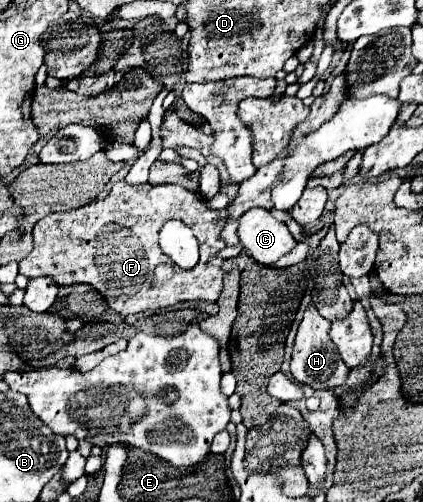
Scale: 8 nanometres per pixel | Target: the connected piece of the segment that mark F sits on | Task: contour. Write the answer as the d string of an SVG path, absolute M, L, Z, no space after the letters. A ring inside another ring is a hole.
M119 181L107 197L69 213L49 213L43 217L33 229L33 251L19 261L19 273L31 279L51 277L59 287L89 283L123 317L147 309L171 307L181 301L215 303L223 289L223 271L209 267L207 261L225 247L221 239L225 223L219 221L227 217L225 209L209 209L201 193L177 185L127 185ZM169 219L181 219L195 231L199 241L201 259L189 271L177 267L159 247L159 231ZM109 225L121 229L107 229Z

